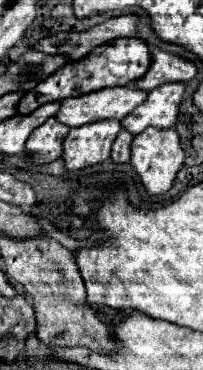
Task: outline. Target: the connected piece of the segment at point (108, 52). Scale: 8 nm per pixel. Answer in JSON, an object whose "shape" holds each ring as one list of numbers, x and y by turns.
{"shape":[[132,37,132,39,116,39,110,43,104,43,100,47,96,47,94,51,90,51,84,59,80,61,72,61,66,63,60,71,52,73,48,79,44,79,44,83,38,83,32,91,28,91,24,95,24,99,20,101,18,113,28,115,30,111,38,109,40,105,48,103,48,101,62,101,68,97,80,97,84,93,92,93,104,87,116,87,116,85,132,85,136,79,144,77,148,67,150,67,150,49,146,45,146,41]]}

